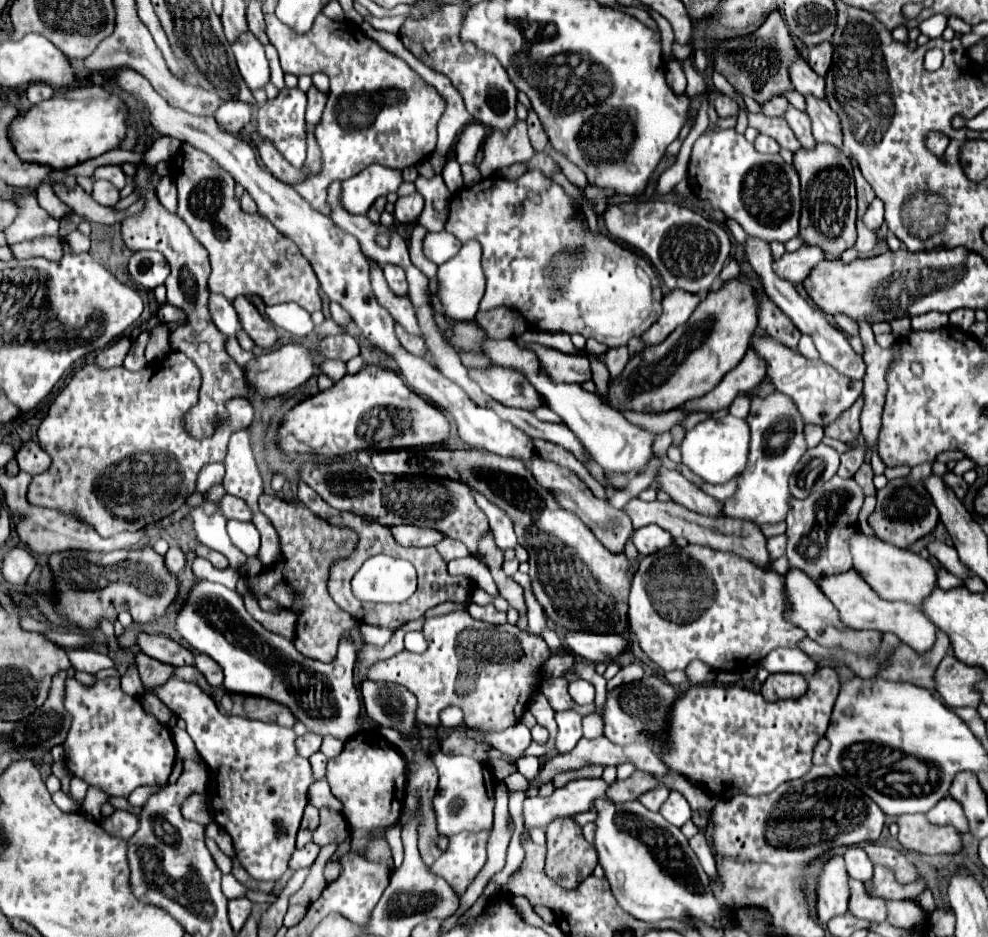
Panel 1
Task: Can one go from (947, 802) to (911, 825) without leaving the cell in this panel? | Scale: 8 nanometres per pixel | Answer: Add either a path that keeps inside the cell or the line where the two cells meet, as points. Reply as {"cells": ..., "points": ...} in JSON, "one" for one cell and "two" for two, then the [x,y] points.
{"cells":"two","points":[[926,814],[928,821],[930,823],[933,823],[935,826],[951,825],[954,826],[954,829],[957,829],[960,833]]}

